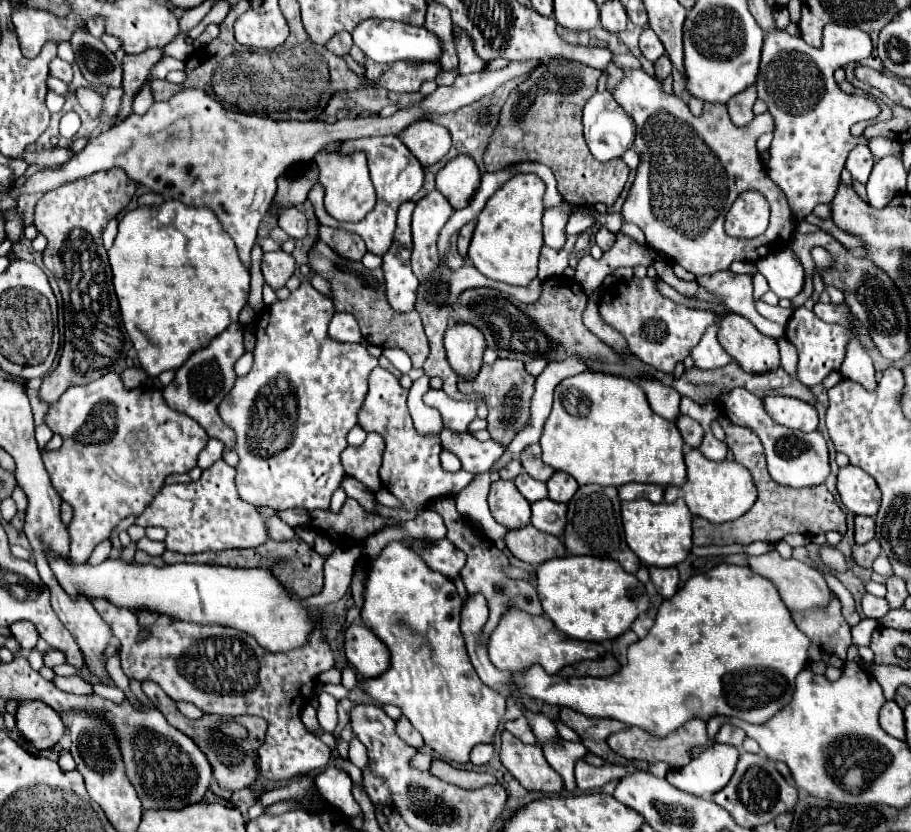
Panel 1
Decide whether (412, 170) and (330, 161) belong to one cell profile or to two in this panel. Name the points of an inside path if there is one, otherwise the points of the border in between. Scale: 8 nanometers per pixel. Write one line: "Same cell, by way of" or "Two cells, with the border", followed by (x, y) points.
Two cells, with the border (361, 220), (373, 210), (376, 204), (376, 190), (371, 182), (366, 154), (364, 152), (342, 153), (339, 150)

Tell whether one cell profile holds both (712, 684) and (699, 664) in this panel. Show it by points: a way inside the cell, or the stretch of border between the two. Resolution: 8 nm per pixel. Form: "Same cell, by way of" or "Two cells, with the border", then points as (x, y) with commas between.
Same cell, by way of (703, 676)

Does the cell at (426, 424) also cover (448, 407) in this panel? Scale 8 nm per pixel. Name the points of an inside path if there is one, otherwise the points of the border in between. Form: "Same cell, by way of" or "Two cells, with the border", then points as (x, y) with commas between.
Two cells, with the border (430, 388), (423, 396), (423, 402), (441, 413), (444, 427)

